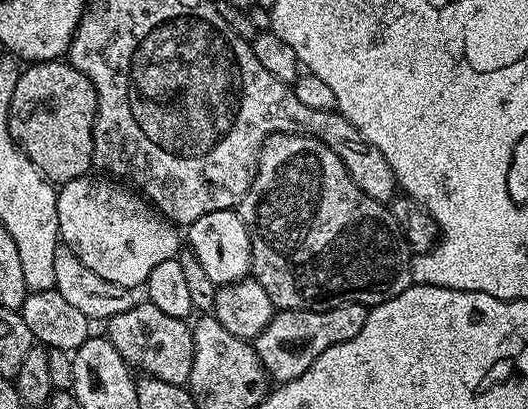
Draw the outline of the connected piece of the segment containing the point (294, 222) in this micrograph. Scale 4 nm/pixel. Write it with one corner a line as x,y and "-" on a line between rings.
270,134
265,139
261,145
261,152
257,155
253,183
249,185
249,190
240,200
239,213
251,240
252,277
256,278
259,284
263,284
263,292
271,296
271,304
277,310
330,310
348,302
372,308
399,296
399,292
414,285
411,251
393,218
392,209
386,203
367,196
367,192
363,192
359,184
351,180
343,160
339,160
339,156
335,156
335,152
327,148
327,144
323,144
310,134

